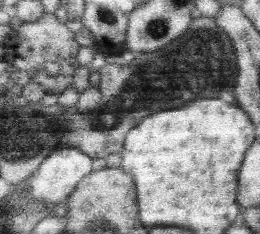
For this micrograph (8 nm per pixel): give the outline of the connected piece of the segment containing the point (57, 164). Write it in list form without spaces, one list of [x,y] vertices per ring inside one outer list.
[[[66,147],[54,151],[39,168],[36,175],[32,176],[29,182],[29,197],[36,197],[41,201],[46,201],[52,206],[64,204],[76,187],[94,172],[94,157],[79,148]]]

